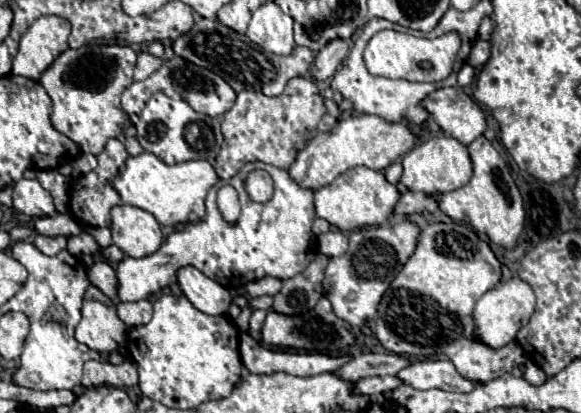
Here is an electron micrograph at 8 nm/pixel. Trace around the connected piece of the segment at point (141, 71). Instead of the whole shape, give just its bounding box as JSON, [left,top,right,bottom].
[135,52,163,80]

